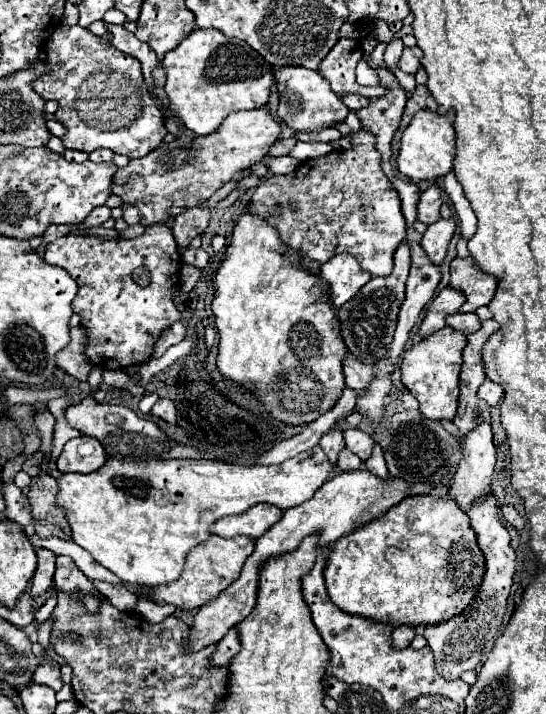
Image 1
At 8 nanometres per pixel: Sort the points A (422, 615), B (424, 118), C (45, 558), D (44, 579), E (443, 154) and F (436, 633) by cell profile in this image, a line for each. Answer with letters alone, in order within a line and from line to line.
A
B E
C D
F

